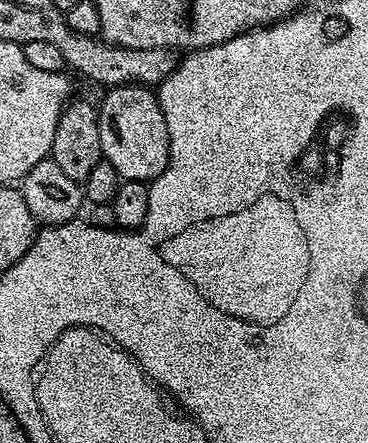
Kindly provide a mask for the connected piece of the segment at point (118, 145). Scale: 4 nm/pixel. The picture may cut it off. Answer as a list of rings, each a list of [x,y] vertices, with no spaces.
[[[125,83],[122,87],[112,87],[105,92],[102,107],[98,111],[98,128],[100,129],[100,145],[105,162],[112,164],[123,180],[140,179],[153,181],[164,173],[170,156],[170,134],[168,121],[164,121],[164,113],[158,104],[158,96],[149,87],[141,84]]]

